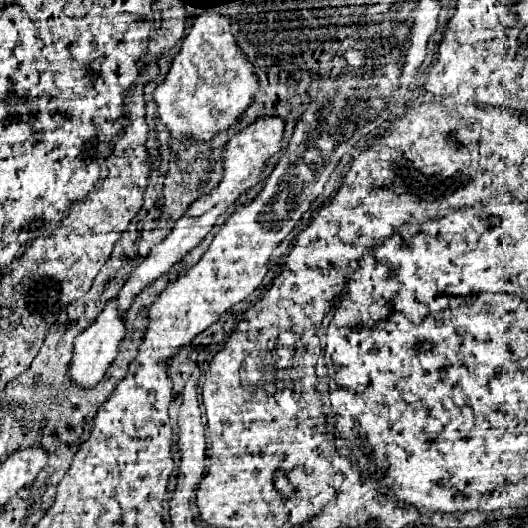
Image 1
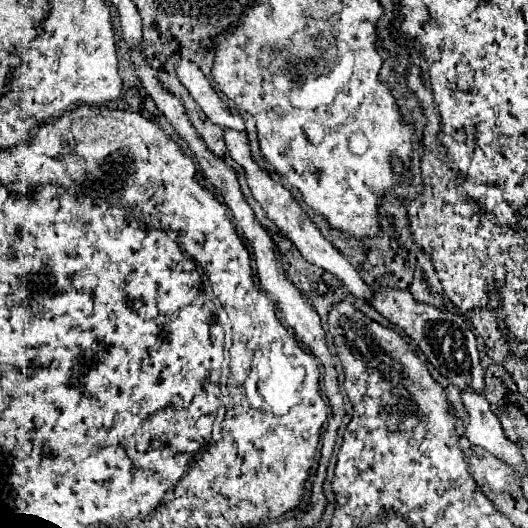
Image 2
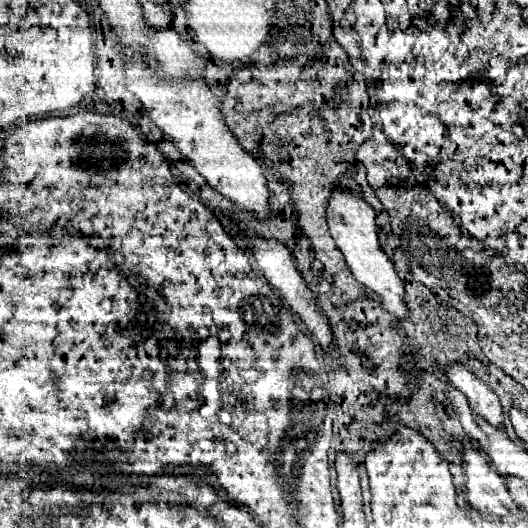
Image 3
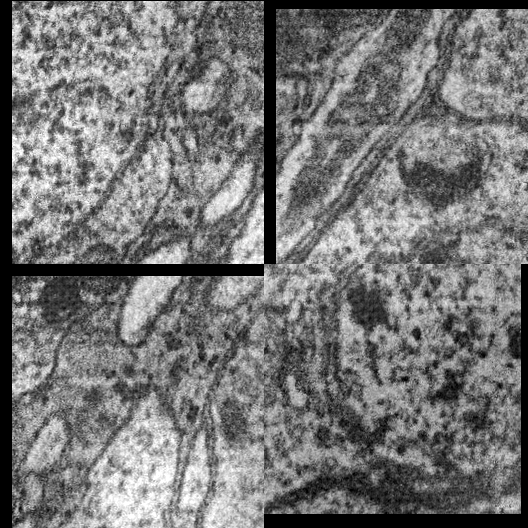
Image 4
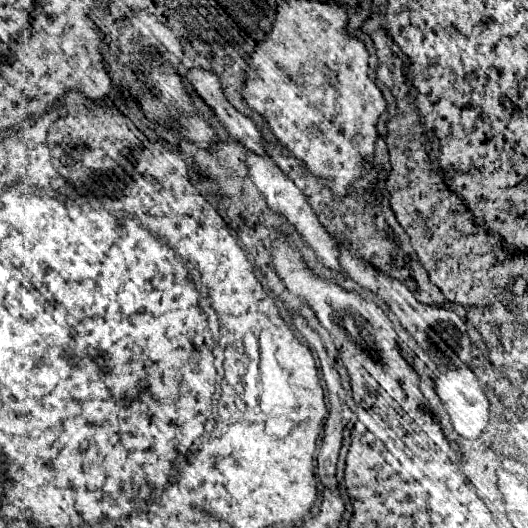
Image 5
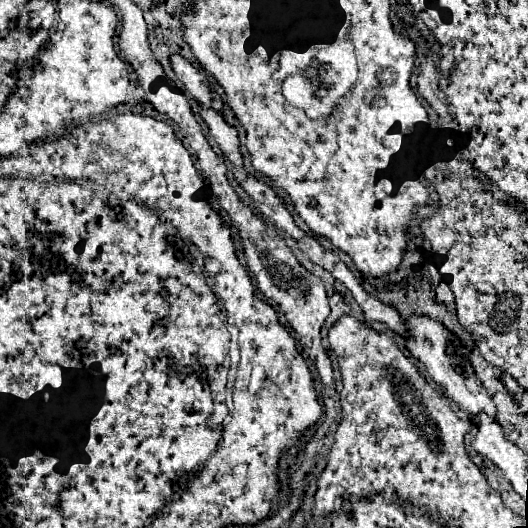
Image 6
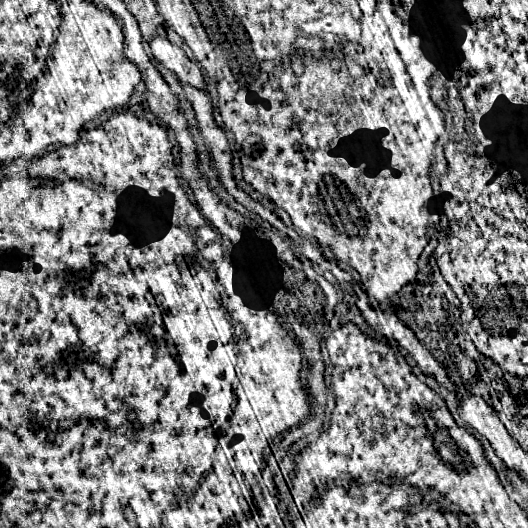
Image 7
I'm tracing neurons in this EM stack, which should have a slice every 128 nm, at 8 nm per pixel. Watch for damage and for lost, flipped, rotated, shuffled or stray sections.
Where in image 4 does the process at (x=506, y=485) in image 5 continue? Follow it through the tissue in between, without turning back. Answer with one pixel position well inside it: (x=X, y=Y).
(x=53, y=436)

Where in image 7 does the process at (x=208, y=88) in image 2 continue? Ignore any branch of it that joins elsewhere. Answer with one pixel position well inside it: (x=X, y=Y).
(x=172, y=57)

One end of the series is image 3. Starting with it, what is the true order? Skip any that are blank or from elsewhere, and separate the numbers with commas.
3, 4, 1, 5, 2, 6, 7

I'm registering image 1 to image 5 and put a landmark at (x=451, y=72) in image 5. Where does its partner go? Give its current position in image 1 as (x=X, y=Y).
(x=76, y=72)

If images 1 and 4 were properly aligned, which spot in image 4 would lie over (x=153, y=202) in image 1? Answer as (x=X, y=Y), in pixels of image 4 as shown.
(x=165, y=203)

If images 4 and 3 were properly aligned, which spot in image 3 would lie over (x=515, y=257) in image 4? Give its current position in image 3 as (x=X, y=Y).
(x=23, y=248)

